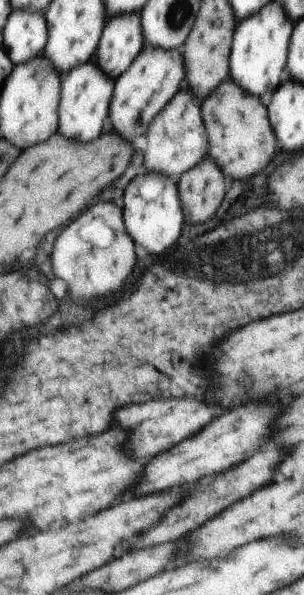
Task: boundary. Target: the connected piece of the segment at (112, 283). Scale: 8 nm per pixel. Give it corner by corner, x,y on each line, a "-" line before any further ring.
99,201
88,207
76,223
68,223
68,227
64,227
56,237
50,265
54,277
66,283
68,295
78,305
118,293
134,267
134,247
123,219
120,219
120,209
110,201

